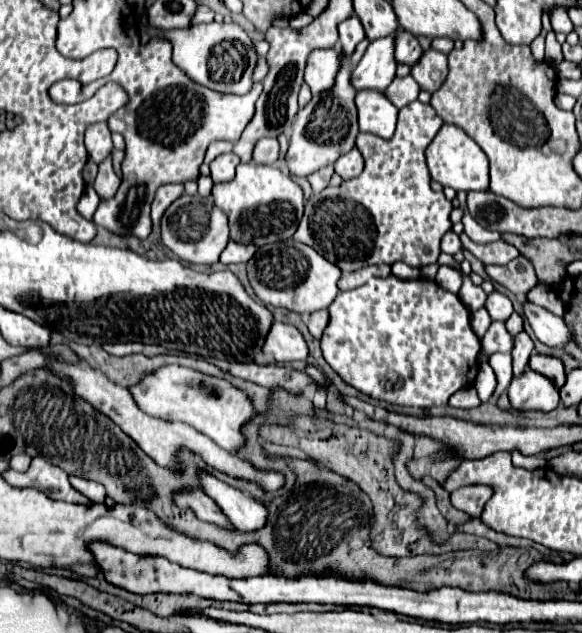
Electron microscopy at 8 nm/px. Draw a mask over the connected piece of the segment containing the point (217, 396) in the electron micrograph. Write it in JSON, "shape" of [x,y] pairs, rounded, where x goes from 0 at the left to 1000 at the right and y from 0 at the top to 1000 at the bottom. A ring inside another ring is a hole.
{"shape":[[[306,577],[271,583],[268,589],[254,592],[241,608],[223,611],[223,621],[230,624],[237,643],[247,646],[247,652],[285,665],[323,668],[395,716],[416,706],[419,690],[412,687],[412,675],[440,652],[430,630],[392,602]]]}

